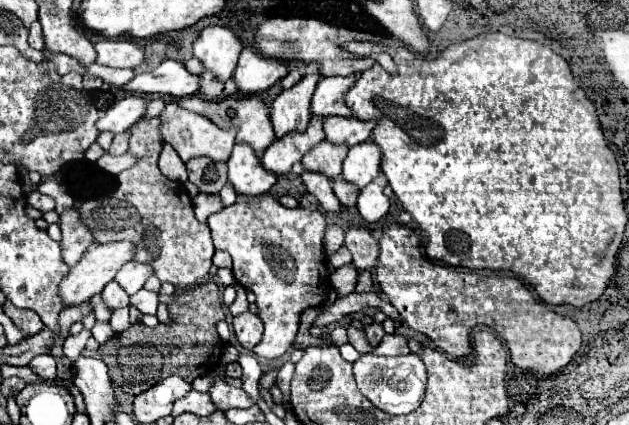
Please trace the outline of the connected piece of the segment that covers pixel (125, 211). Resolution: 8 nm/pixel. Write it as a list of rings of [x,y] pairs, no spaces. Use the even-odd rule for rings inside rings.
[[[142,119],[130,133],[130,147],[138,161],[118,174],[118,189],[104,199],[92,199],[80,205],[84,223],[92,229],[98,243],[132,239],[136,243],[136,261],[154,267],[160,281],[168,281],[178,289],[192,287],[204,279],[212,267],[214,245],[210,239],[210,229],[194,217],[192,199],[180,181],[164,177],[158,169],[158,155],[164,141],[160,139],[160,119]]]

